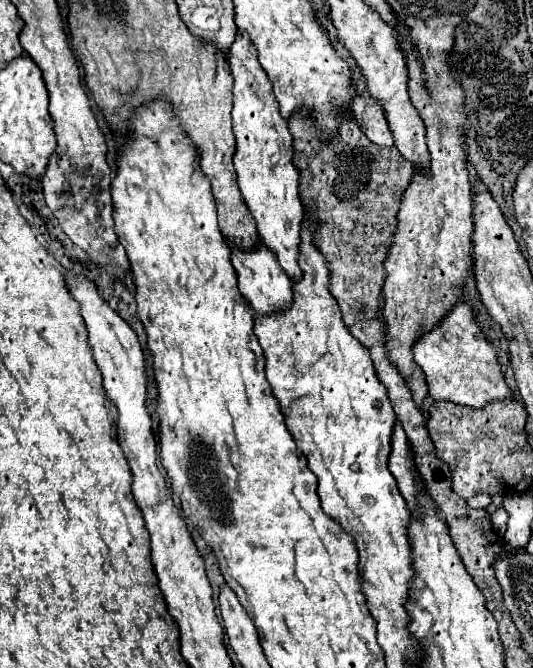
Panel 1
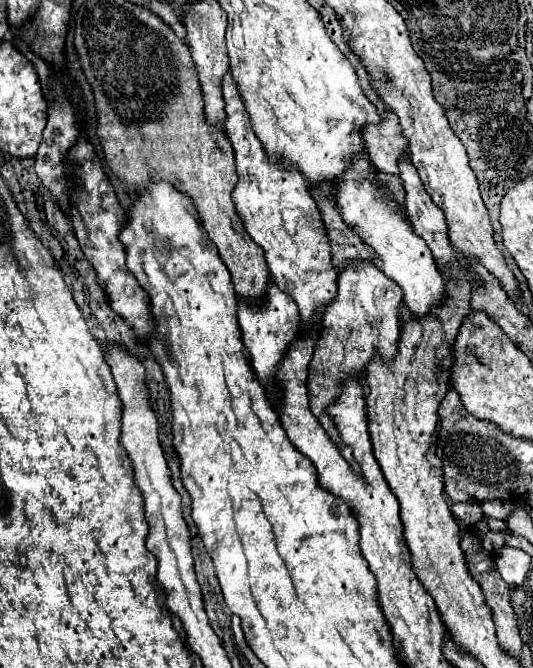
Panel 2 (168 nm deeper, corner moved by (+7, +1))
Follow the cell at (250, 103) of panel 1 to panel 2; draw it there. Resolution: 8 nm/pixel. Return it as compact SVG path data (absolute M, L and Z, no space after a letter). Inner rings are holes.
M233 73L223 77L225 99L225 133L235 149L235 163L239 181L233 189L235 209L251 235L263 247L275 285L293 297L301 319L313 323L317 307L325 307L337 295L337 273L331 267L331 249L327 245L321 213L309 193L307 181L289 161L269 161L269 155L253 131L249 113L239 95Z

